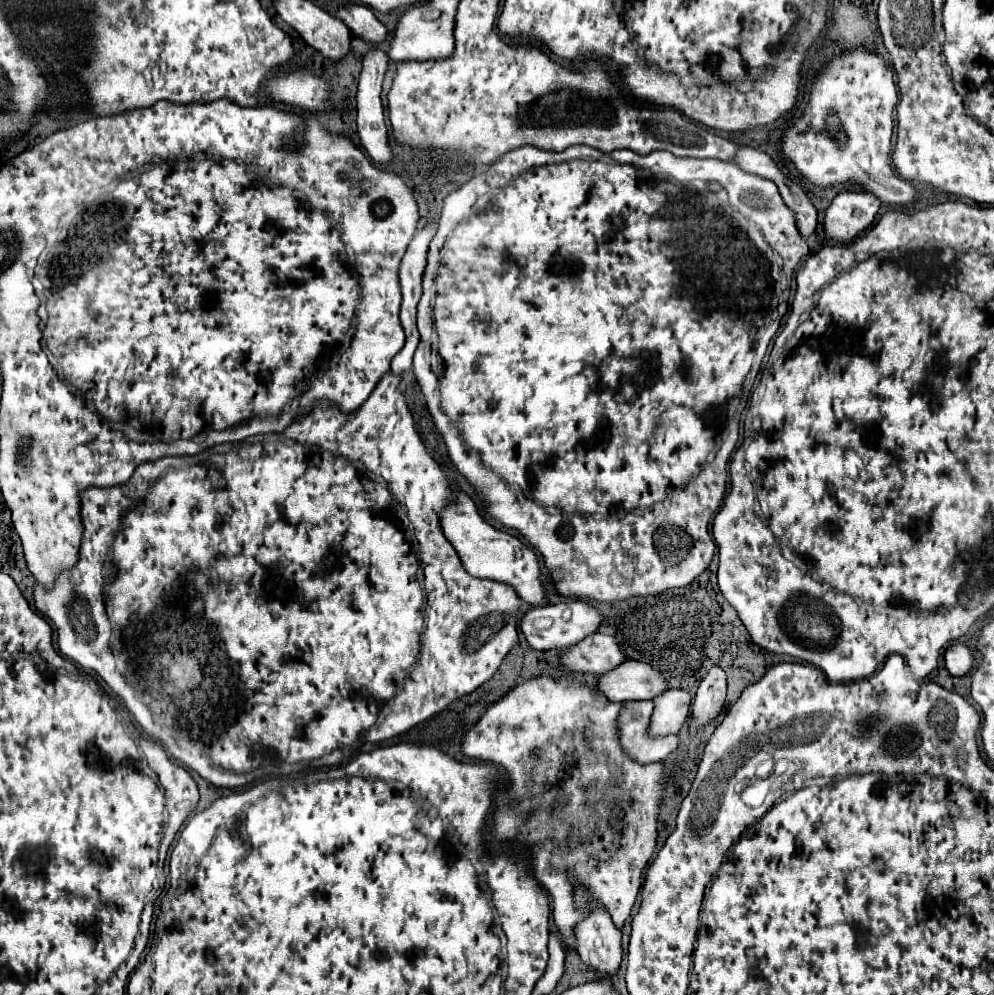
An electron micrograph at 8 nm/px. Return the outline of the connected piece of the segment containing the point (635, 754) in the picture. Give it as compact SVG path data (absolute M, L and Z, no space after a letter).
M626 701L618 715L618 737L620 747L638 763L656 763L666 759L676 747L678 737L648 737L648 725L652 715L652 701Z

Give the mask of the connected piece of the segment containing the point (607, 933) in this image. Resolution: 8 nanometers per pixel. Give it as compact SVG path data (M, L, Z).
M594 905L586 919L576 927L576 949L582 961L600 971L604 977L616 975L622 961L620 931L612 923L608 911L600 905Z

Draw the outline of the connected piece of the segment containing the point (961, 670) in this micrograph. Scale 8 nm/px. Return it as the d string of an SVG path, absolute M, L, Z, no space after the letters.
M952 643L944 653L944 663L952 677L962 677L972 669L974 659L964 643Z

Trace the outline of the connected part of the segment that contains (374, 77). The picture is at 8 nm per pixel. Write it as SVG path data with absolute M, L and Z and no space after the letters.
M370 49L362 57L362 71L360 71L358 95L356 95L356 101L358 101L358 135L360 135L360 141L374 163L388 163L392 159L392 151L388 145L388 131L386 131L386 123L384 123L384 107L382 107L382 99L380 99L382 79L384 79L384 73L388 69L388 61L390 59L382 49Z

